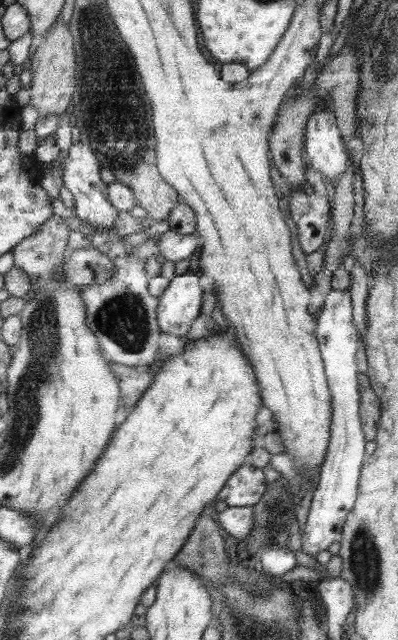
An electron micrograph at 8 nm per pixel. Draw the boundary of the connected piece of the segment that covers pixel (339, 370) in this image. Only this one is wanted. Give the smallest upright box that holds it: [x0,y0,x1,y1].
[300,289,366,557]

